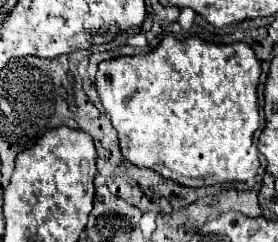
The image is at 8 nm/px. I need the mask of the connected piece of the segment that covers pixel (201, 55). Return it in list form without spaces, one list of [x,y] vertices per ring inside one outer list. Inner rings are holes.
[[[163,36],[161,44],[147,54],[101,62],[95,86],[101,104],[117,130],[121,152],[131,164],[155,170],[177,184],[201,188],[223,182],[247,182],[257,176],[261,162],[259,152],[253,146],[253,134],[259,128],[259,76],[259,60],[245,42],[225,46],[209,44],[197,36],[189,36],[185,40]]]

